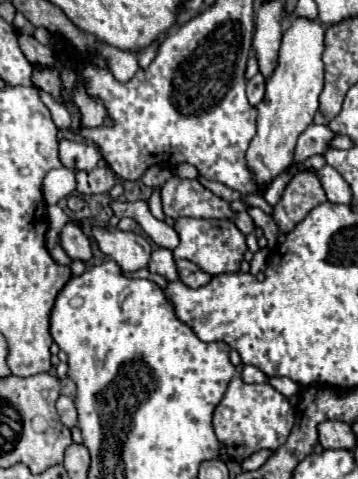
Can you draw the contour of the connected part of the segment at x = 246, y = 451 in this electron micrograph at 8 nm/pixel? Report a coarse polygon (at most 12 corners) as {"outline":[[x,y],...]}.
{"outline":[[230,381],[214,433],[242,463],[278,449],[294,407],[270,383]]}

